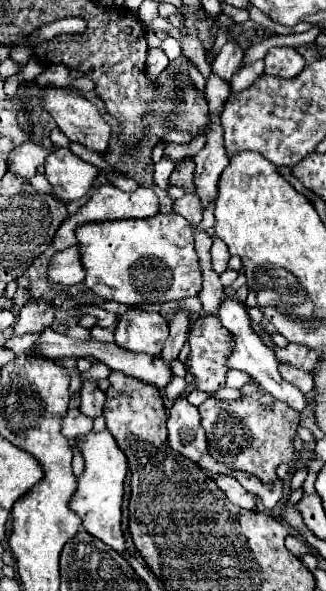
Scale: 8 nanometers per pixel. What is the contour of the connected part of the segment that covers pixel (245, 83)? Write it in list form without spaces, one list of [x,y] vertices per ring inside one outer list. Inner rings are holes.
[[[255,61],[253,65],[243,67],[241,71],[237,71],[231,79],[231,93],[239,93],[247,87],[251,87],[261,75],[264,73],[264,61]]]

